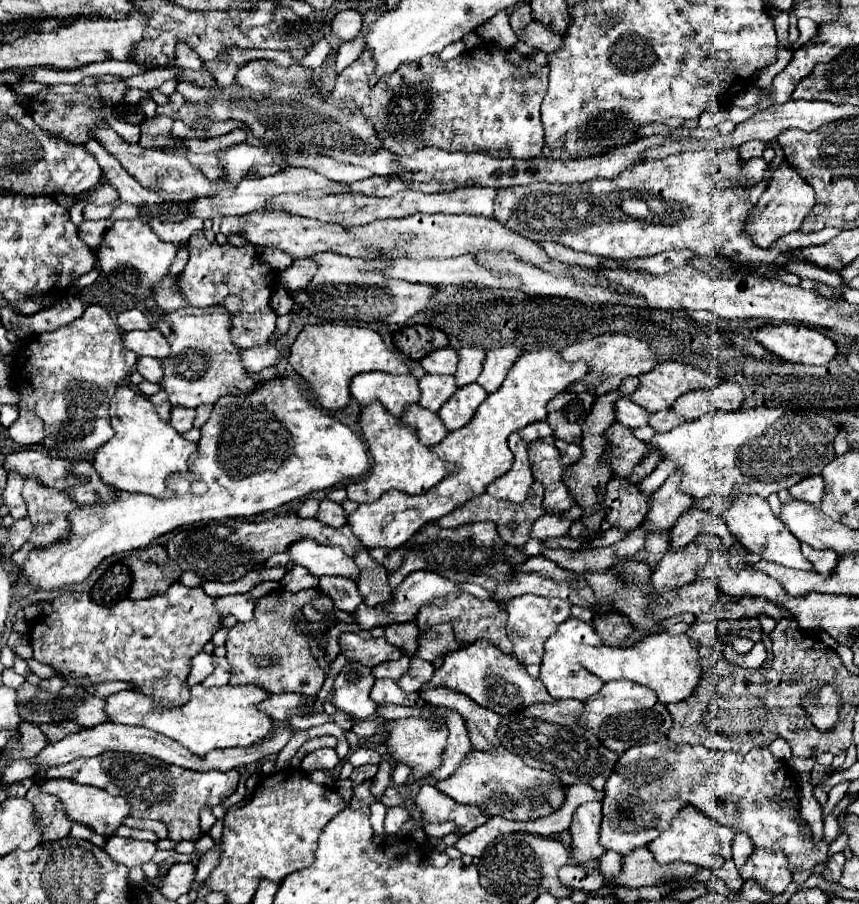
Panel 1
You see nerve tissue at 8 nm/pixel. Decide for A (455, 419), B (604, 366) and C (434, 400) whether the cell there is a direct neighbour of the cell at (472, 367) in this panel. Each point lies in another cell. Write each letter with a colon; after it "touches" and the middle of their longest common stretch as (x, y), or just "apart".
A: touches (467, 384)
B: apart
C: touches (455, 380)

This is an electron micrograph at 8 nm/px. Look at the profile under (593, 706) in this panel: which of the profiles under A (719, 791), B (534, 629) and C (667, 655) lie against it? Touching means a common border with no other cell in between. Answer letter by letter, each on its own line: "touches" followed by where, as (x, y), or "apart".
A: touches (643, 744)
B: apart
C: touches (639, 684)

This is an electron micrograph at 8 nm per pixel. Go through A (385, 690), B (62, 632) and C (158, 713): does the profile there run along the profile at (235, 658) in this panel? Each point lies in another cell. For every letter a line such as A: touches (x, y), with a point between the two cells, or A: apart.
A: apart
B: touches (256, 603)
C: touches (237, 685)

